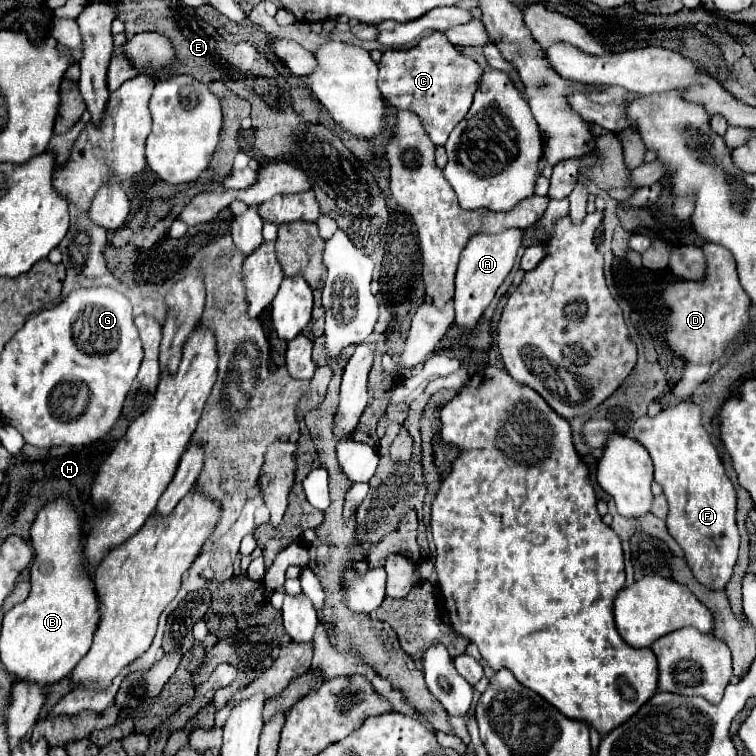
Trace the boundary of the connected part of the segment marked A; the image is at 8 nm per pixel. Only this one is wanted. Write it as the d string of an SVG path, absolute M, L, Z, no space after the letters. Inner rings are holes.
M512 228L504 230L500 234L476 234L468 244L464 246L464 254L460 256L458 272L456 272L456 296L454 296L454 306L456 306L456 324L460 328L472 330L480 316L484 314L486 306L494 298L498 286L504 282L508 272L514 266L516 260L516 250L522 244L522 230Z

